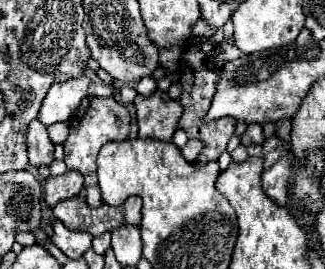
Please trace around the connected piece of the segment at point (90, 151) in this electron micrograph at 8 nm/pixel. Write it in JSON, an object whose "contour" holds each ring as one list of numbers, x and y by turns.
{"contour":[[88,96,82,100,80,110,76,110,76,114,70,116,68,128,70,128,70,134,68,134,66,142,62,144,64,146,64,162,66,162,68,170,78,170,80,174,84,174,84,198,86,198,88,206,98,208,102,204,102,198,100,198,100,188,98,188,98,178,96,178,96,156,106,142,128,138,130,114,114,98]]}

